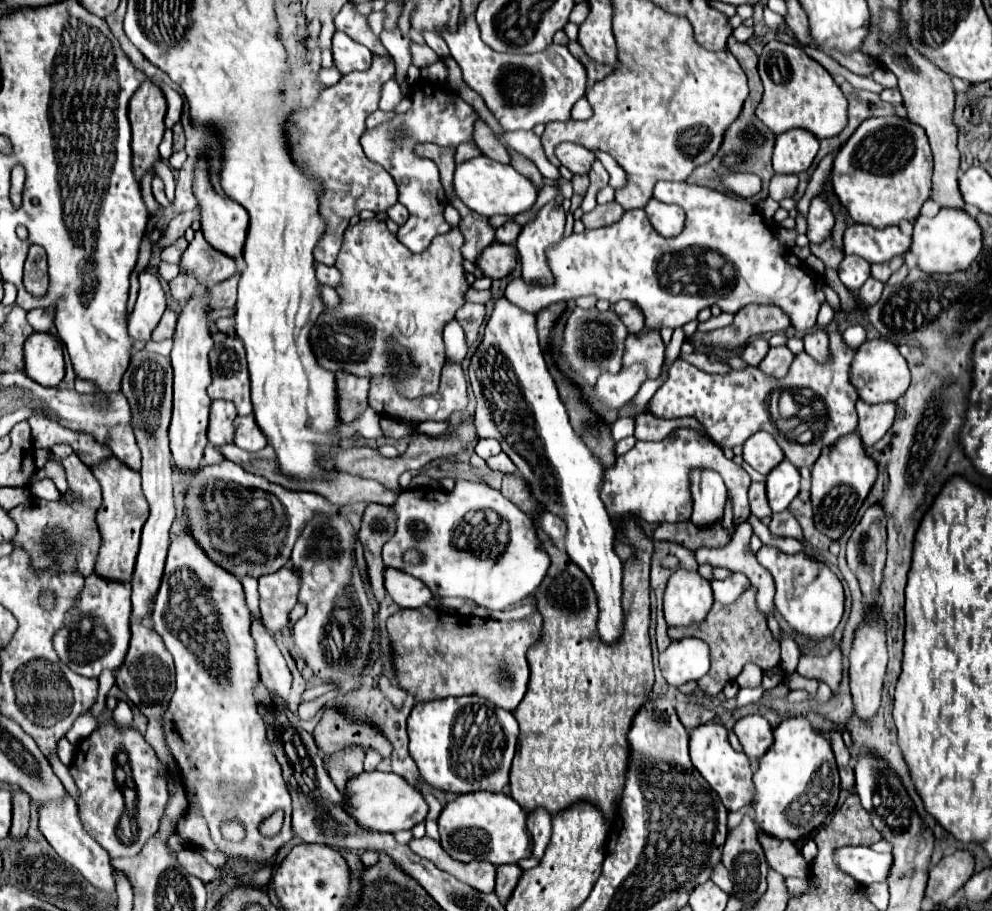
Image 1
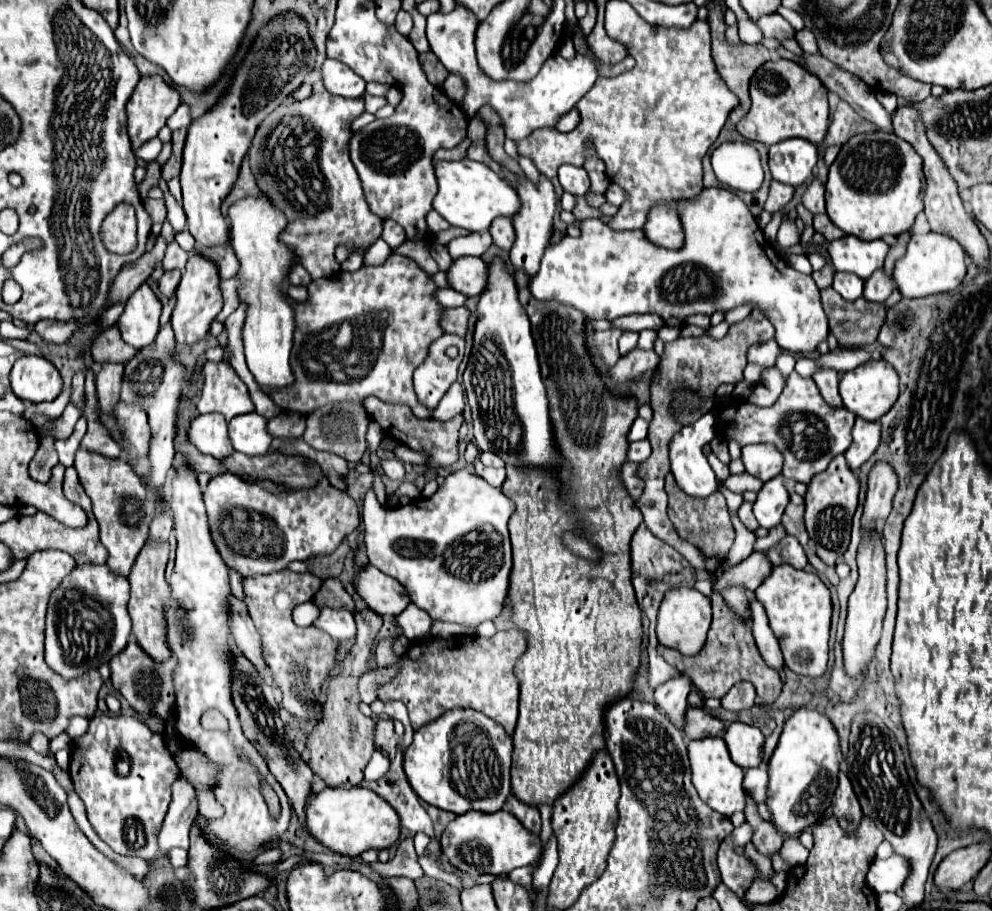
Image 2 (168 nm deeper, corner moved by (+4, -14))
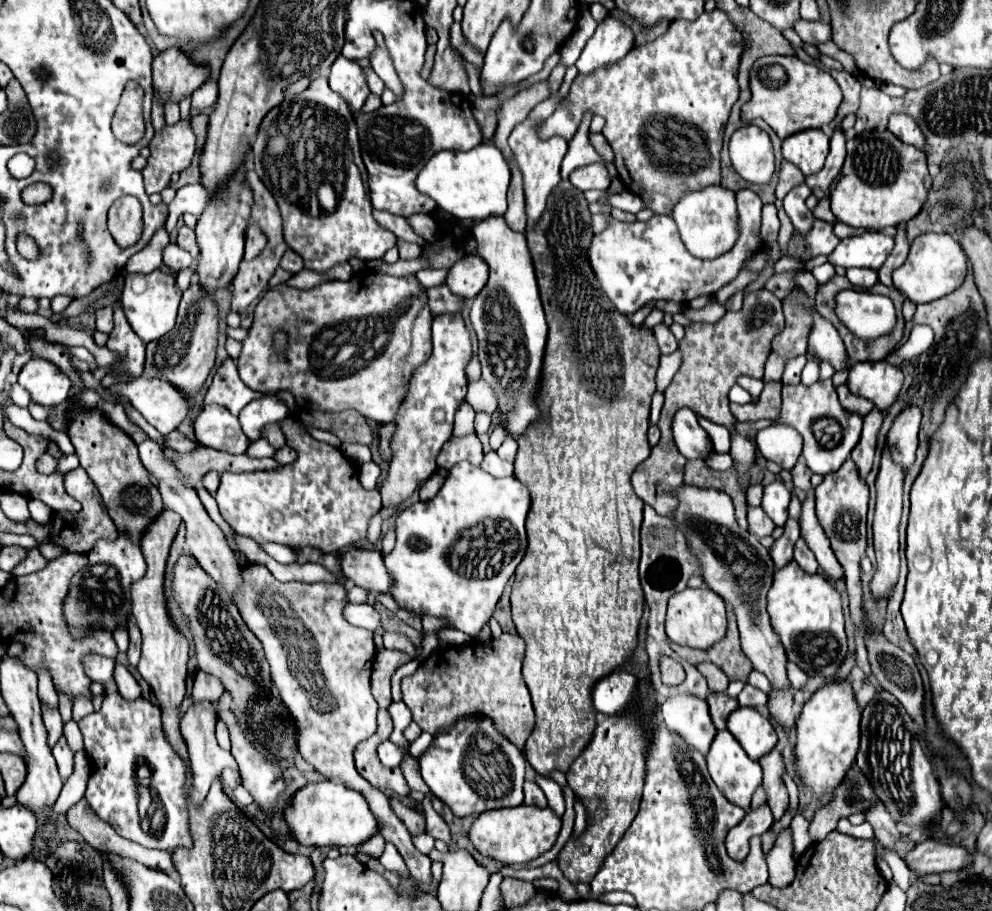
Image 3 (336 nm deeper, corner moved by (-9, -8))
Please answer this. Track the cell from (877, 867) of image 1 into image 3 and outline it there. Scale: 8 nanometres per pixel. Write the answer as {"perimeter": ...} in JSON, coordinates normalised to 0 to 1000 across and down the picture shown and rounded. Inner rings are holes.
{"perimeter":[[[933,921],[923,928],[915,941],[913,950],[923,958],[954,958],[954,956],[968,956],[980,947],[982,939],[968,928],[948,925],[944,921]]]}

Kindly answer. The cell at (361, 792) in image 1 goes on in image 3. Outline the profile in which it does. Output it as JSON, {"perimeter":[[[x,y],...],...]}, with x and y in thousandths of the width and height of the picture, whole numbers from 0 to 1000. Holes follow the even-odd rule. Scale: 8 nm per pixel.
{"perimeter":[[[323,857],[319,862],[304,864],[294,875],[292,884],[288,884],[286,899],[296,921],[306,930],[363,928],[381,912],[369,877],[361,868],[349,866],[345,859],[337,857]]]}

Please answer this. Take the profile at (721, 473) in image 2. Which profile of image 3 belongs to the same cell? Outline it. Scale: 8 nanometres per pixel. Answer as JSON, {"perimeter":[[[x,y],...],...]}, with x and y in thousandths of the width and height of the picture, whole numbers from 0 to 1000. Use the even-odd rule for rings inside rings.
{"perimeter":[[[704,458],[704,464],[708,471],[712,471],[712,475],[716,477],[718,482],[718,488],[724,497],[734,497],[736,495],[736,475],[732,469],[726,469],[726,467],[720,467],[718,462],[710,460],[710,458]]]}

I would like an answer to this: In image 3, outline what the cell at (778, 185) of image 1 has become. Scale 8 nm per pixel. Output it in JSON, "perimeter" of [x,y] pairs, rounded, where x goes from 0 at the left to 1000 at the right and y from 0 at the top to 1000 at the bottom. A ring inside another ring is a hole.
{"perimeter":[[[788,177],[786,179],[786,190],[784,190],[784,203],[782,203],[782,216],[784,218],[790,218],[790,214],[802,205],[810,201],[810,192],[806,190],[806,186],[802,186],[802,181],[794,179],[794,177]]]}

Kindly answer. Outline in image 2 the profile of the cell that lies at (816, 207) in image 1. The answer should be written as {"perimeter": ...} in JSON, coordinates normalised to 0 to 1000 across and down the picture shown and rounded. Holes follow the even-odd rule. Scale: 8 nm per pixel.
{"perimeter":[[[818,199],[816,207],[809,212],[809,225],[820,234],[820,236],[830,236],[832,234],[832,205],[826,199]]]}

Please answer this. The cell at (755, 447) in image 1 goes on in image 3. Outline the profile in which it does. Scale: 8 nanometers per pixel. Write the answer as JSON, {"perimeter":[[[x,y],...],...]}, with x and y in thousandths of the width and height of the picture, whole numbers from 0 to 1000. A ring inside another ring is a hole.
{"perimeter":[[[778,467],[764,473],[762,488],[774,506],[784,508],[788,515],[798,515],[808,495],[808,480],[796,467]]]}

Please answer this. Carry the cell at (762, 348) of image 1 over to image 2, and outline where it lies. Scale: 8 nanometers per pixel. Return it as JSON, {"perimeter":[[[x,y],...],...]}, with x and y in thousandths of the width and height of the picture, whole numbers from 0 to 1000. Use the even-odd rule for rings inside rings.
{"perimeter":[[[781,374],[763,377],[753,385],[753,396],[761,398],[761,401],[767,401],[767,403],[779,403],[785,387],[787,387],[787,383]]]}

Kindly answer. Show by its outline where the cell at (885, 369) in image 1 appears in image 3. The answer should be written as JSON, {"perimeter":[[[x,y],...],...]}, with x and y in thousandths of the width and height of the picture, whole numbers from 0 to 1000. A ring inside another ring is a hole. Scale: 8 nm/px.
{"perimeter":[[[889,394],[861,398],[855,407],[853,425],[857,427],[857,431],[869,434],[871,438],[879,440],[887,451],[891,451],[903,440],[909,418],[911,412],[907,403],[901,403],[893,394]]]}

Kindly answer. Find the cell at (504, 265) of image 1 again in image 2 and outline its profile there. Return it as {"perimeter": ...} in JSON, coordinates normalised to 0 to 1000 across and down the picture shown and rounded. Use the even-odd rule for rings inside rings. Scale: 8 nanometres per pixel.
{"perimeter":[[[465,282],[457,286],[455,295],[451,297],[451,304],[459,319],[477,326],[477,324],[485,324],[485,319],[491,317],[493,293],[485,282]]]}

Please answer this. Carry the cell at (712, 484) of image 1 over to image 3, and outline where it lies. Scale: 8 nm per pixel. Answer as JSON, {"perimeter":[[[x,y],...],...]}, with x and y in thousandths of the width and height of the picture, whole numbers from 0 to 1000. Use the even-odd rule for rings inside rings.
{"perimeter":[[[688,447],[677,460],[677,477],[679,486],[694,504],[712,504],[718,493],[714,475],[704,467],[698,449]]]}

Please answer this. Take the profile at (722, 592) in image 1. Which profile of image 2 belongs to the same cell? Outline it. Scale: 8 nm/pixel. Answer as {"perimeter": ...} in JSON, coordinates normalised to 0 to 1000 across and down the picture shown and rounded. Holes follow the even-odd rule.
{"perimeter":[[[757,607],[751,616],[737,622],[735,627],[731,627],[725,633],[725,638],[719,642],[719,649],[727,651],[733,642],[745,642],[751,649],[761,649],[767,642],[767,638],[771,636],[771,631],[775,631],[775,627],[777,627],[777,618],[771,614],[771,609]]]}

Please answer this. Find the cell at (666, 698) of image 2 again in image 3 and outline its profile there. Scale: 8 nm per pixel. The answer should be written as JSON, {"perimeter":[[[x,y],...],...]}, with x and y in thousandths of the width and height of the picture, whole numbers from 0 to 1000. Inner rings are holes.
{"perimeter":[[[683,763],[671,767],[671,772],[665,776],[665,783],[675,805],[690,809],[690,813],[708,829],[714,827],[722,809],[722,798],[716,789],[712,769],[698,763]]]}

